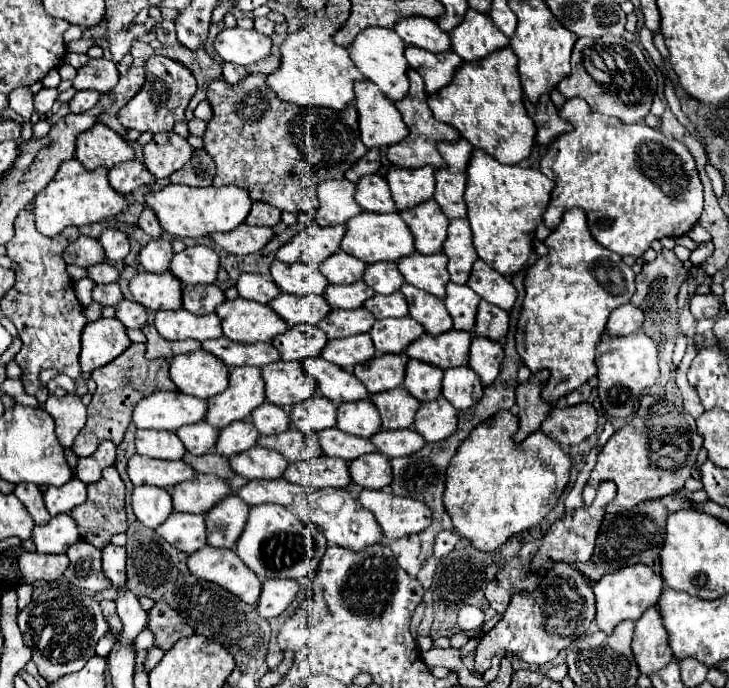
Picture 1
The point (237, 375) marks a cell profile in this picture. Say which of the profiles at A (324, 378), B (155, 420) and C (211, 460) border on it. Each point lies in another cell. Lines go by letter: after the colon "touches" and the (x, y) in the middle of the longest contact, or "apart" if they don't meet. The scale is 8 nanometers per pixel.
A: apart
B: touches (207, 409)
C: apart

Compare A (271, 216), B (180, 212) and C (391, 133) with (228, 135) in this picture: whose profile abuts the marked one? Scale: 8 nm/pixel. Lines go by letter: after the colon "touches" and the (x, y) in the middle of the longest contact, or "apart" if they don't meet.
A: touches (269, 203)
B: touches (236, 185)
C: touches (358, 126)

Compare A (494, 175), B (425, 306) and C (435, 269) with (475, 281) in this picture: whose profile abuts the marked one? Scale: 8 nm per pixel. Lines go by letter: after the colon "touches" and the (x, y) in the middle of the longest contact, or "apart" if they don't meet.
A: touches (493, 267)
B: apart
C: apart

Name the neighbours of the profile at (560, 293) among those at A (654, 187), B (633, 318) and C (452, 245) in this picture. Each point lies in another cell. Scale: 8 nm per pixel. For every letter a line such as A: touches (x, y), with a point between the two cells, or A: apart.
A: touches (588, 230)
B: touches (613, 310)
C: apart

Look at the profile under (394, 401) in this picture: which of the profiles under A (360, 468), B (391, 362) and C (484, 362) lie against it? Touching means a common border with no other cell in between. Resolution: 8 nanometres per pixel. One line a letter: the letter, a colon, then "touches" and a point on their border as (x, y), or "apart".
A: apart
B: touches (386, 390)
C: apart

